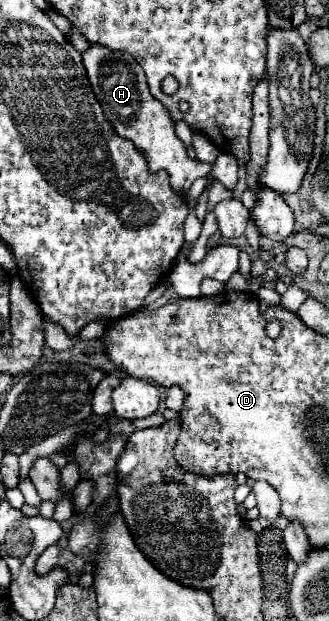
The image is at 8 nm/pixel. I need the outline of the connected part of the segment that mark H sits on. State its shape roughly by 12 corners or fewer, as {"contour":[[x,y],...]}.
{"contour":[[129,53],[81,57],[105,117],[187,193],[211,165],[189,159]]}

